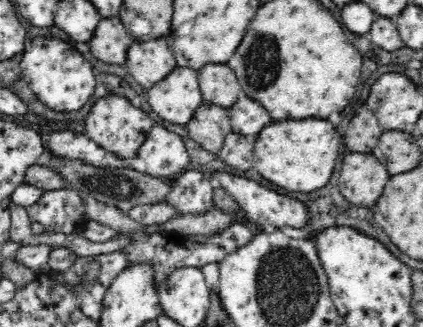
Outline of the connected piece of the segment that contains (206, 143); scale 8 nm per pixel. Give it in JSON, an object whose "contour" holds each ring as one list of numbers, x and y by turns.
{"contour":[[202,103,192,119,184,125,189,137,208,152,218,154,225,135,231,131,227,108,212,103]]}

